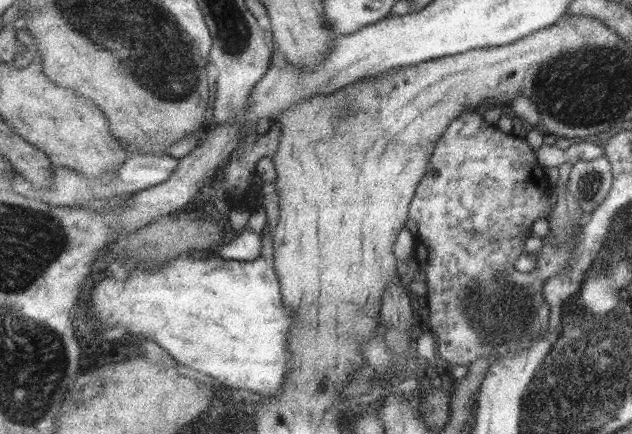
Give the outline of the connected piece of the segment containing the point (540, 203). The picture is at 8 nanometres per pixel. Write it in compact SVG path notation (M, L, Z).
M465 110L461 114L457 114L455 120L451 120L447 124L447 128L443 130L443 134L439 136L439 142L433 144L433 152L431 152L431 164L428 164L427 172L421 176L415 192L413 192L413 198L409 202L407 208L407 218L411 218L417 226L417 230L413 233L414 240L414 255L413 258L417 264L417 268L423 270L425 273L425 284L427 287L427 293L425 296L426 307L428 312L428 325L430 332L434 334L437 340L437 352L438 356L448 363L449 368L455 365L463 364L469 365L473 361L477 360L477 357L489 357L489 359L495 360L505 357L505 355L513 355L517 351L529 346L529 342L533 342L533 338L537 334L541 334L541 330L545 328L545 316L547 316L547 306L541 298L541 286L545 284L545 281L551 279L553 275L557 273L563 273L569 259L573 259L574 244L577 243L577 239L581 237L581 229L583 229L583 221L575 226L575 232L569 240L561 242L561 245L555 247L551 240L551 230L548 234L541 237L542 246L536 252L533 252L536 259L535 267L529 272L519 272L514 268L514 262L521 252L525 251L523 243L528 237L535 236L531 231L531 224L539 219L544 218L549 222L549 215L553 211L553 206L548 202L552 188L549 186L549 180L545 174L544 168L537 162L535 150L525 141L524 138L519 136L507 134L506 136L497 130L497 126L485 122L482 118L481 111Z

